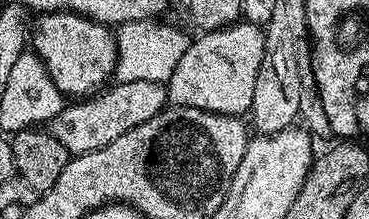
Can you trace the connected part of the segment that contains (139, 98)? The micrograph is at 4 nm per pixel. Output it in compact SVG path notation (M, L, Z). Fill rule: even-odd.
M133 80L118 82L114 86L111 89L106 88L95 96L62 106L60 112L50 120L50 133L59 140L59 143L67 147L72 156L101 149L107 143L125 135L127 131L150 121L155 114L166 108L168 90L162 84Z

